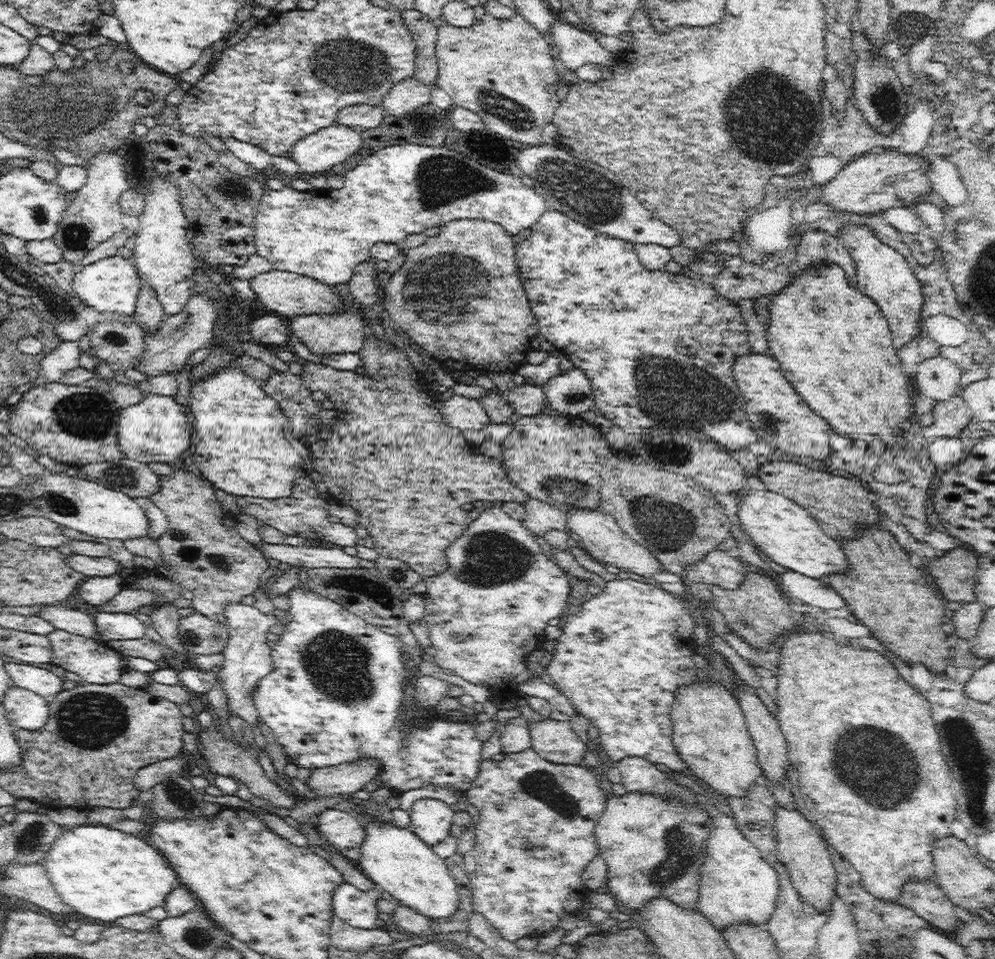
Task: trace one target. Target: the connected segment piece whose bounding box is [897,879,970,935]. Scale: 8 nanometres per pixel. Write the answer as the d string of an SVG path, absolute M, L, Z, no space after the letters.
M934 879L923 882L909 881L898 898L898 905L910 908L936 930L950 934L958 930L960 922L968 922L966 909L956 907Z

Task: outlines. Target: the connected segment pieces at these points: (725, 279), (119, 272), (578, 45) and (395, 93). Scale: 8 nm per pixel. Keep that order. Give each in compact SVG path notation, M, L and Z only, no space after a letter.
M745 261L738 267L726 267L710 281L720 295L733 302L738 302L740 299L755 299L760 295L772 295L781 292L782 288L786 288L794 280L794 276L795 274L790 268L782 273L775 270L767 271L766 269L762 270L759 264Z
M114 255L84 266L83 270L74 275L72 288L86 306L98 312L118 312L133 316L142 282L133 260Z
M556 20L552 24L554 44L560 51L560 60L567 70L578 70L586 63L610 68L618 56L600 46L598 37L586 33L584 28Z
M415 76L399 80L384 95L382 106L385 114L403 117L411 110L430 102L432 85L418 80Z

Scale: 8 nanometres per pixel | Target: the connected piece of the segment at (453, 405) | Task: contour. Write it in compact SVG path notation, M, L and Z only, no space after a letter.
M454 395L446 400L441 415L447 424L458 428L461 432L469 429L481 430L491 423L479 400L466 396Z

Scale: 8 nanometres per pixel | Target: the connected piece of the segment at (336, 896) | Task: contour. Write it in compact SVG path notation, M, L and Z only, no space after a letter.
M352 884L336 886L333 892L333 914L355 928L375 929L379 923L376 902L382 899L382 890L378 887L362 892Z

